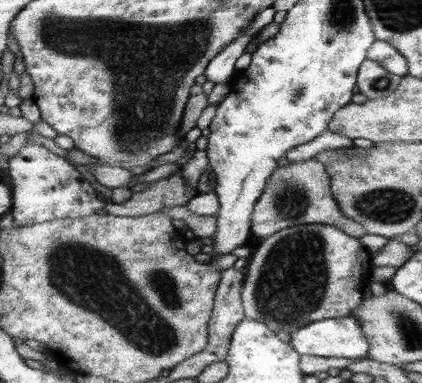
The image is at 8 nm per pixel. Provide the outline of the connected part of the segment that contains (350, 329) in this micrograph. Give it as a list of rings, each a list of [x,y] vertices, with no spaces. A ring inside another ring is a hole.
[[[355,315],[315,321],[291,333],[291,344],[302,355],[318,357],[345,357],[346,359],[366,359],[370,355],[371,343],[361,321]]]

